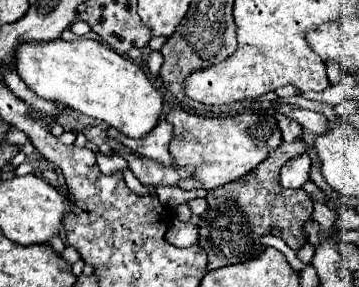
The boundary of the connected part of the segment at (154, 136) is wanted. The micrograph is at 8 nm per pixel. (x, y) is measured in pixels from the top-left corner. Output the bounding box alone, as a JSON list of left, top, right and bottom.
[107,117,173,165]

